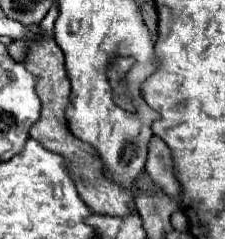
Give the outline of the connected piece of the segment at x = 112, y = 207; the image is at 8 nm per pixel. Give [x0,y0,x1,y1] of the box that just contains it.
[23,35,135,217]

